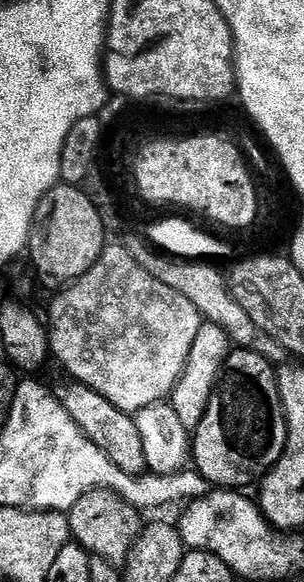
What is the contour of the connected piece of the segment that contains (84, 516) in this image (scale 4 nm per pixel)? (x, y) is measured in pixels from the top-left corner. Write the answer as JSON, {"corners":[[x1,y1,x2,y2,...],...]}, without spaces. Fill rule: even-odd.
{"corners":[[96,489,85,493,68,513,71,537,90,553,91,557,106,560,115,566,122,566,128,558,132,544,136,542,144,527,143,513,130,505,118,493,108,489]]}

